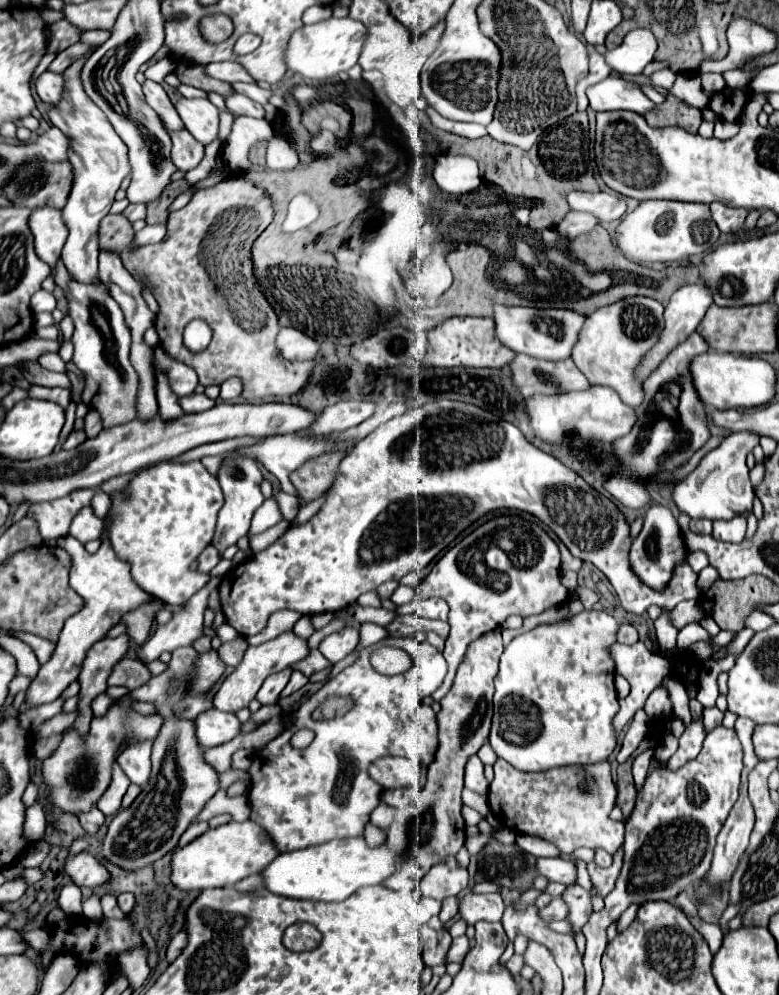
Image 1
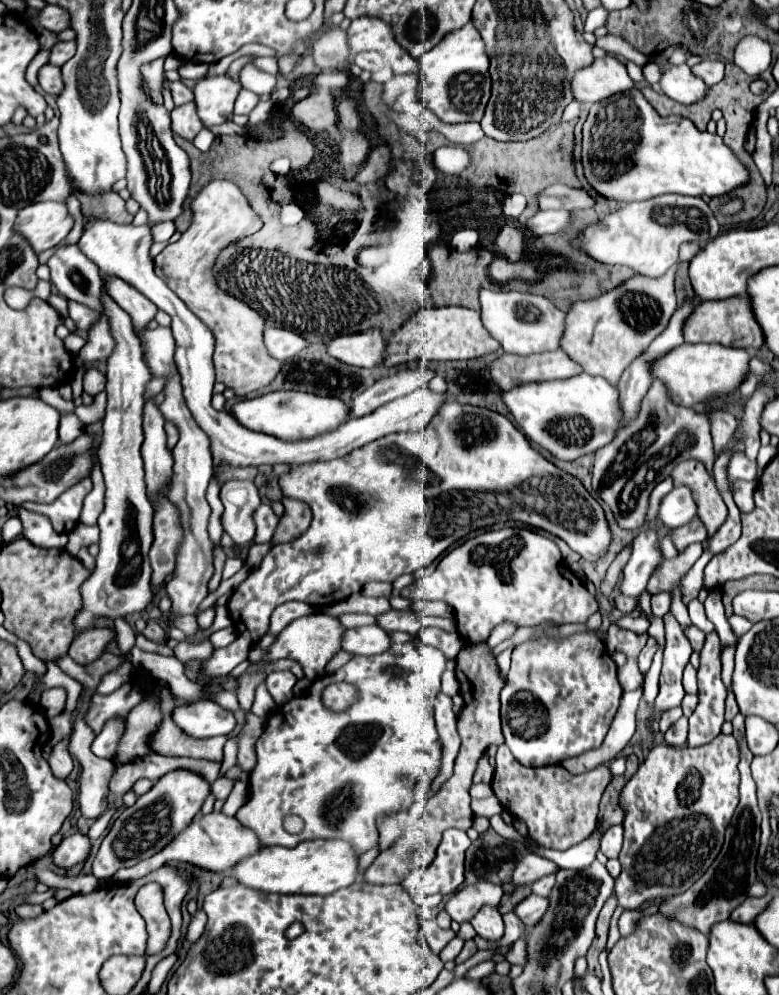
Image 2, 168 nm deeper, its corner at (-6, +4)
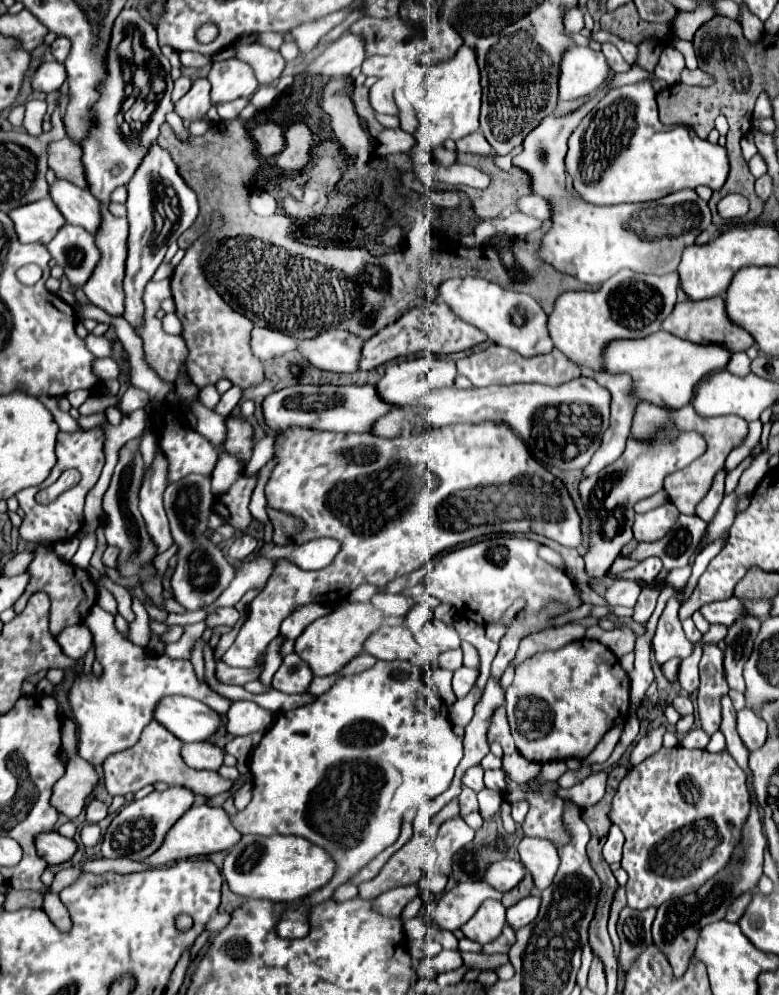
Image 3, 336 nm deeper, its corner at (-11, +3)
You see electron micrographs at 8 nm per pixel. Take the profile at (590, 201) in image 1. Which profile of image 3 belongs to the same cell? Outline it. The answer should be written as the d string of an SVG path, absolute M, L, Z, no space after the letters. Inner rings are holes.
M524 195L524 197L520 197L518 199L518 203L516 203L516 207L518 207L518 211L520 213L524 213L524 215L532 215L532 217L536 217L536 219L540 219L540 221L546 221L550 215L550 205L544 201L544 197L536 197L536 195Z

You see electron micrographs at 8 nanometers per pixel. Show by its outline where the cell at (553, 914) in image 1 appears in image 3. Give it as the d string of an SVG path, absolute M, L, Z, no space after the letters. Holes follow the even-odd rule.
M526 897L516 905L512 905L510 909L506 909L506 923L514 931L518 931L538 915L538 909L540 909L540 897Z

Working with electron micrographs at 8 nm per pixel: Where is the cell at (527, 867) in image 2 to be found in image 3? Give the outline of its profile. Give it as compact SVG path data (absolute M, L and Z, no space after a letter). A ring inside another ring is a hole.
M504 859L500 863L492 863L492 867L488 867L488 871L484 871L482 881L494 889L506 893L522 881L524 873L526 873L526 867L520 861Z

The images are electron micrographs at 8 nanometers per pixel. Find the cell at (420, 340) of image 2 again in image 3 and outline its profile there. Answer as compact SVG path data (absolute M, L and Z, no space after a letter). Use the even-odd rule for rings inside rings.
M424 301L422 305L406 311L396 323L390 323L380 333L372 335L372 339L364 341L358 369L368 371L386 361L392 361L396 357L406 357L406 355L414 355L414 353L422 353L422 351L436 353L436 355L450 355L450 353L470 349L482 341L486 341L486 335L482 331L478 331L474 325L458 319L452 311L448 311L448 307L444 303Z

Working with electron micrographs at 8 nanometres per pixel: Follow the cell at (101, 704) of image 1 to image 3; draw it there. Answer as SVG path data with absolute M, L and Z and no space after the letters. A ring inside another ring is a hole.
M100 605L88 611L84 623L94 635L96 659L102 663L104 675L86 683L86 673L80 673L68 691L68 717L78 729L78 755L92 765L102 765L112 753L132 747L142 729L152 721L158 701L166 695L184 695L206 703L218 715L226 715L232 699L214 693L206 683L196 679L194 667L184 659L170 659L166 655L156 655L144 647L130 643L116 627L114 615L104 611ZM146 669L152 669L148 673Z

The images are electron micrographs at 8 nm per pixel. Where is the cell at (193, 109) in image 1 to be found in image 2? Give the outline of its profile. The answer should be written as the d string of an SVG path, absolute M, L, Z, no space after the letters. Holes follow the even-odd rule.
M227 76L201 78L195 84L195 106L205 128L219 126L233 118L233 104L239 88L241 84L229 80Z

